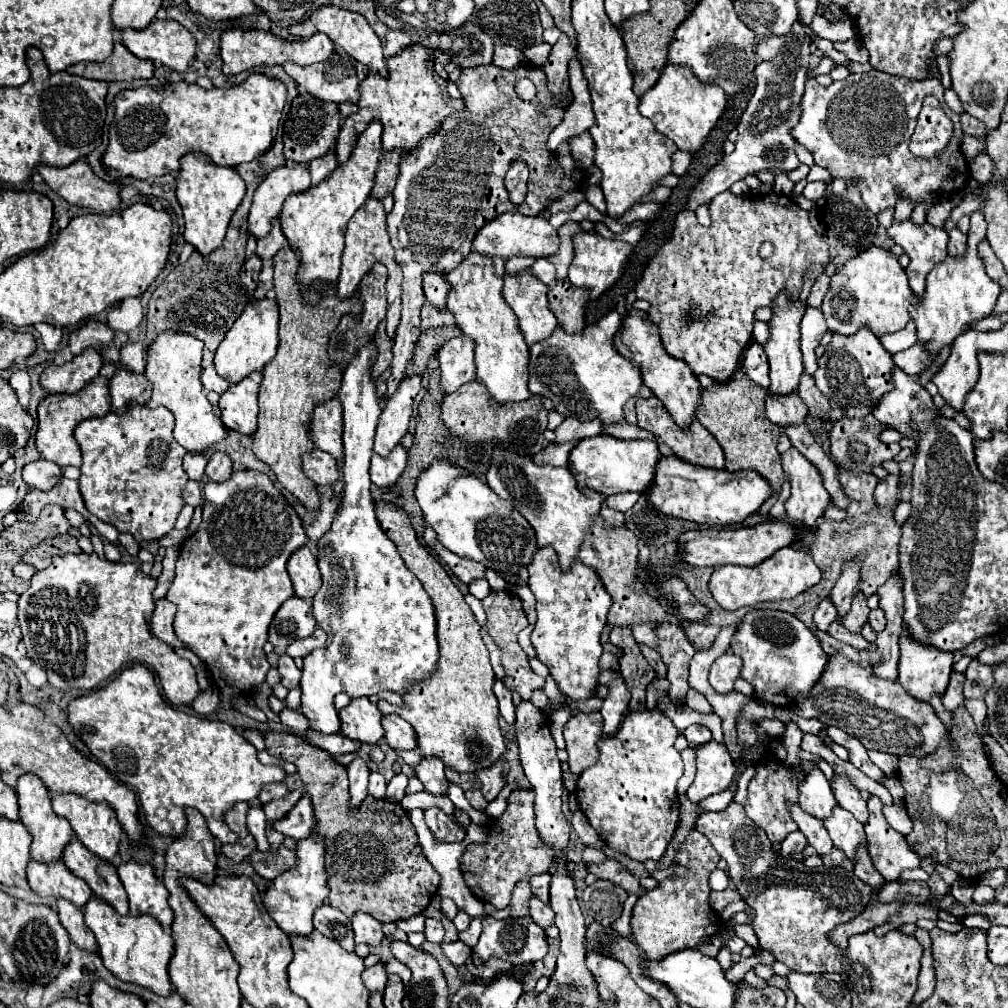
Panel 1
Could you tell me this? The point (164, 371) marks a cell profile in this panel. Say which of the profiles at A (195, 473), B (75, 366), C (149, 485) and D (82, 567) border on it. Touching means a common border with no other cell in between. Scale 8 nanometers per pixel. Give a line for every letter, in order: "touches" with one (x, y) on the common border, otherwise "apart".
A: touches (197, 452)
B: apart
C: touches (174, 423)
D: apart

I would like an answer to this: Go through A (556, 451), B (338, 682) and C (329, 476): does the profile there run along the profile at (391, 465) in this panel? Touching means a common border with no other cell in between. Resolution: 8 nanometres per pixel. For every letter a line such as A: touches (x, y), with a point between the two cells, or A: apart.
A: apart
B: touches (369, 469)
C: apart

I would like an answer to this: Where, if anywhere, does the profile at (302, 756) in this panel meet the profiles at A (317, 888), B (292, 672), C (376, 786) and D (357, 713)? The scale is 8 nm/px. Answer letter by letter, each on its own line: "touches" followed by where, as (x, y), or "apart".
A: touches (324, 863)
B: apart
C: touches (375, 798)
D: apart

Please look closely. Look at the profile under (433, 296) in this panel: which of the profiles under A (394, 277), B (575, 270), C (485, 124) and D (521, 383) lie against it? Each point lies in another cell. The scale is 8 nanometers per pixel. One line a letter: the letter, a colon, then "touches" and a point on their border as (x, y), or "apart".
A: apart
B: apart
C: touches (422, 286)
D: touches (447, 291)

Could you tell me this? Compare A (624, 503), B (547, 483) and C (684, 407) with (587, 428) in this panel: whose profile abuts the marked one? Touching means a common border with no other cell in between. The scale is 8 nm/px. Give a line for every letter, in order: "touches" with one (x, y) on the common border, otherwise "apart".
A: apart
B: apart
C: apart

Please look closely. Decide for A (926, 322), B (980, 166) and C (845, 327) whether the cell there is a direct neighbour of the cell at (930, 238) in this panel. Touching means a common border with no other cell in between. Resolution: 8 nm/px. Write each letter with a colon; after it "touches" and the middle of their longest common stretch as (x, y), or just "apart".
A: touches (929, 272)
B: apart
C: touches (909, 284)

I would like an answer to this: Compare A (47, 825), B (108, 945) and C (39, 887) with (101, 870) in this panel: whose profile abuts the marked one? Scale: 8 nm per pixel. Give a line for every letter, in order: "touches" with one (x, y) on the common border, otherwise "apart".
A: touches (66, 847)
B: touches (110, 905)
C: touches (78, 876)

